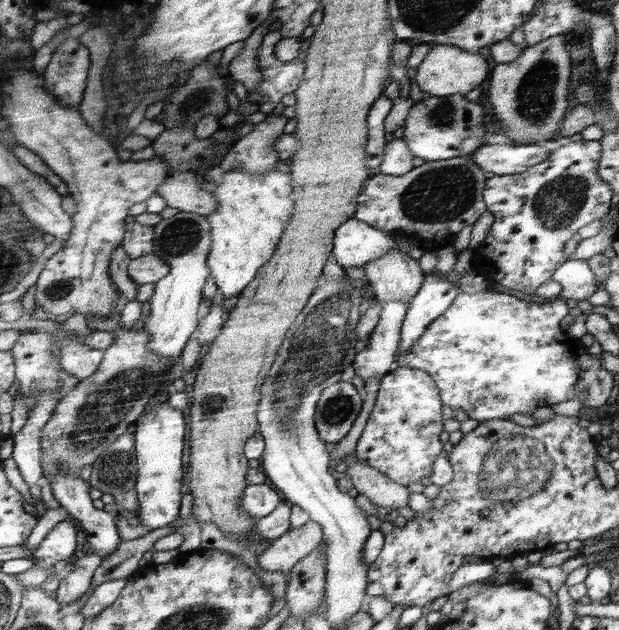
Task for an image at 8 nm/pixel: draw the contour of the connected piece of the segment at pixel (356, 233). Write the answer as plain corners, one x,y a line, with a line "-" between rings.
351,219
334,234
332,256
344,268
360,268
393,248
402,249
414,259
420,259
426,252
415,240
410,240
410,247
405,249
387,233

